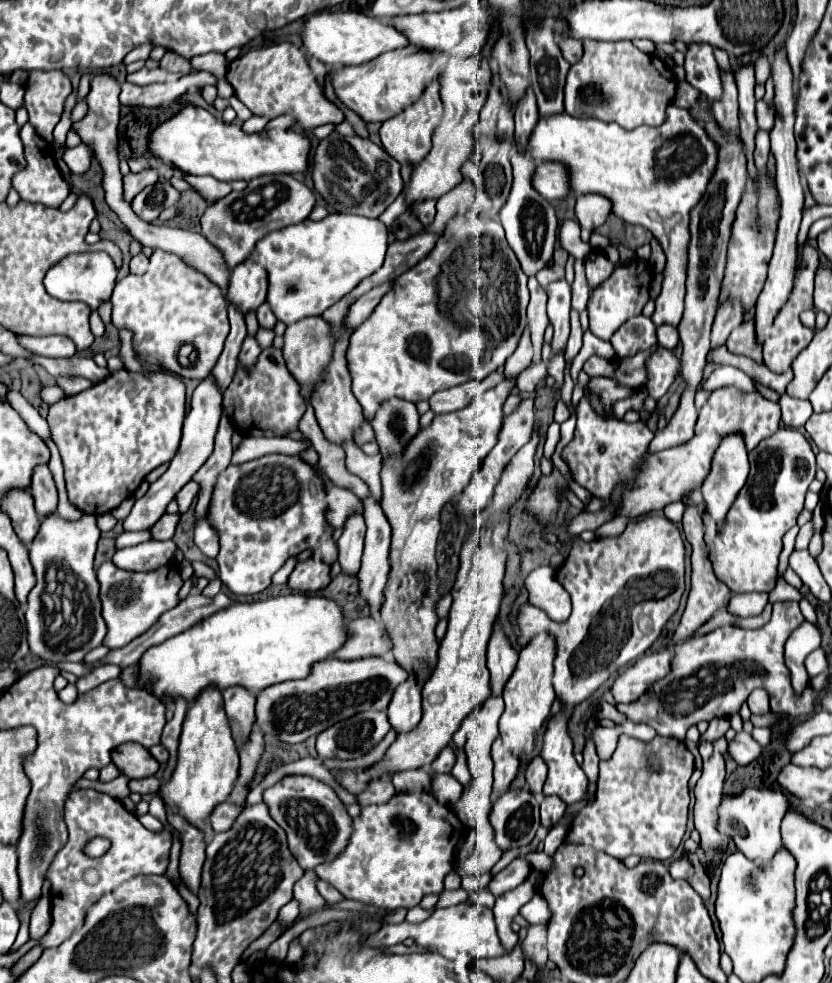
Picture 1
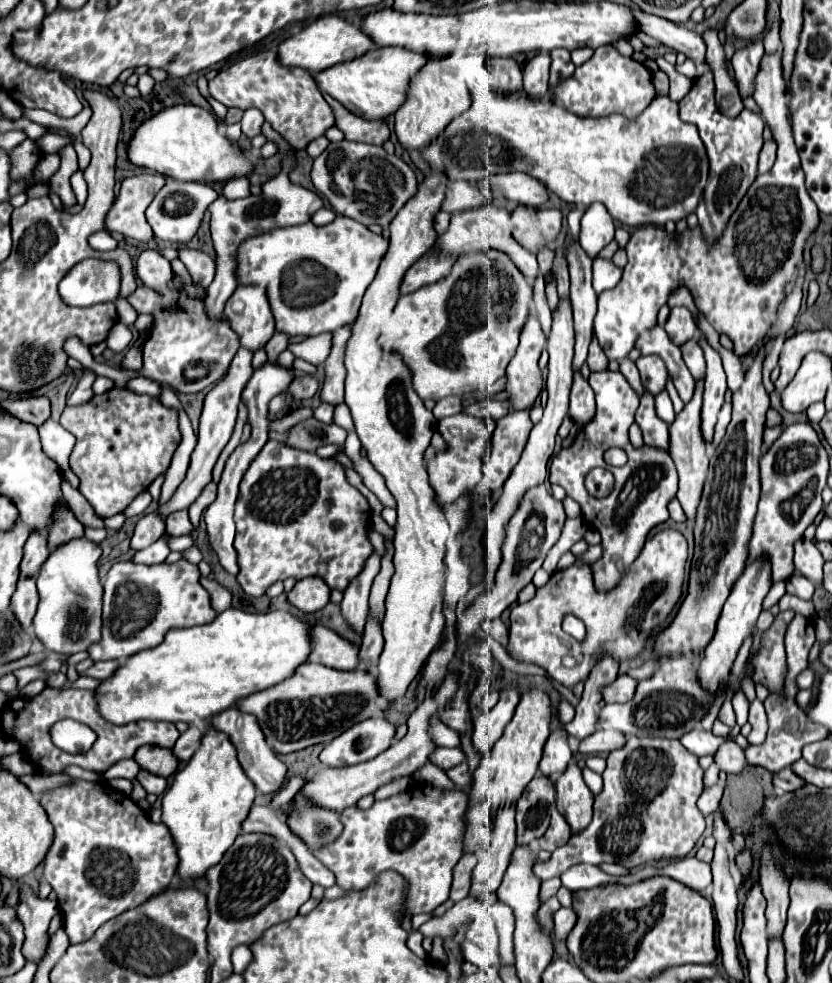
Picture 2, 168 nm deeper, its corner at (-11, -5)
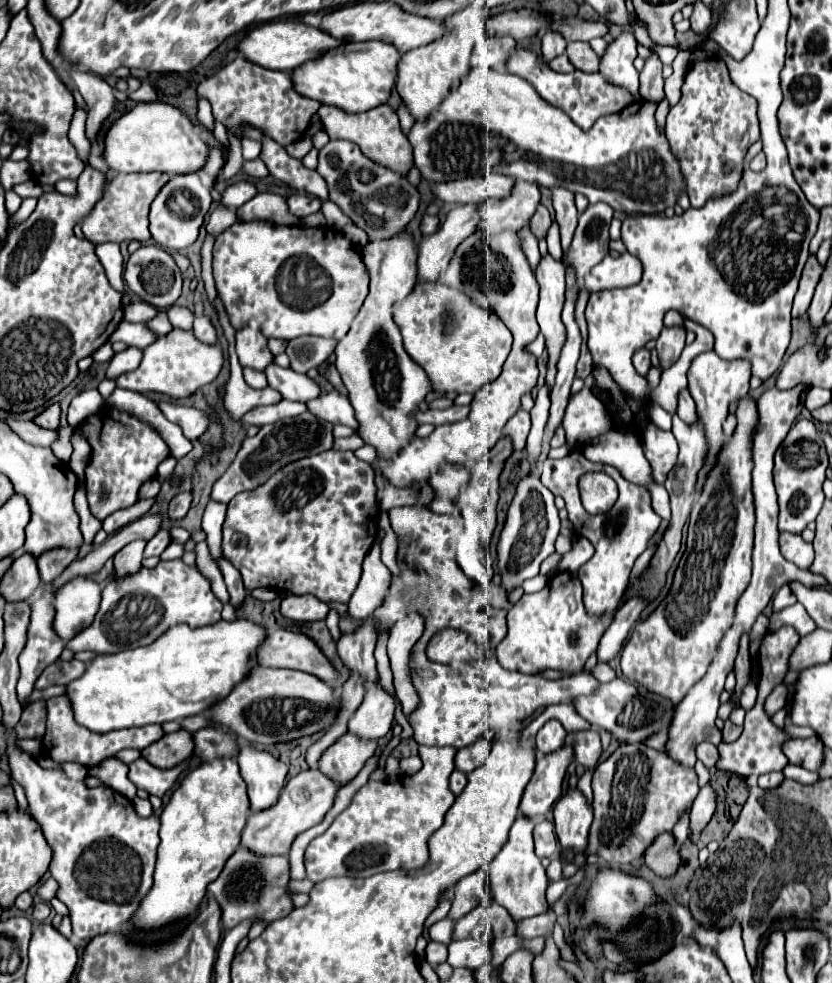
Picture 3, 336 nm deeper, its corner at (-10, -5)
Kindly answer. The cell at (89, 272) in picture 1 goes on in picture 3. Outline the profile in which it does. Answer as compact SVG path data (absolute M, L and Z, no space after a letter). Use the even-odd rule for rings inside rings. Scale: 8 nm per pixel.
M139 301L139 303L131 303L127 309L125 309L125 321L151 321L153 317L157 317L159 309L155 309L153 305L147 305L145 301Z

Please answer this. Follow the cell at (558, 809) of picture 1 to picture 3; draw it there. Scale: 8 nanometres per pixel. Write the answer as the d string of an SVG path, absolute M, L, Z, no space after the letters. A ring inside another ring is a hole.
M549 821L537 823L535 829L533 829L533 837L535 837L535 853L537 853L539 859L555 855L555 851L557 851L557 837L555 837L553 823L549 823Z

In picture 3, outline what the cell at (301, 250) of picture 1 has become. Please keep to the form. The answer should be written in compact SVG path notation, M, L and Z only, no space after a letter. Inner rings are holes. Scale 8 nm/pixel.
M235 221L217 235L213 247L213 279L219 299L235 331L255 325L265 337L291 341L303 335L341 339L367 295L367 271L353 243L331 227L285 227L269 221Z

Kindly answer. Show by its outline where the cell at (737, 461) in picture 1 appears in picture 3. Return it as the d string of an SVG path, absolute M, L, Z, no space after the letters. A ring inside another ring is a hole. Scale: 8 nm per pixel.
M743 397L743 401L739 401L737 405L735 417L737 429L733 437L727 439L727 445L719 455L719 465L715 467L715 473L707 477L703 493L693 503L687 547L679 561L679 567L675 569L673 585L659 607L645 621L635 625L629 641L621 649L623 675L629 681L639 683L647 691L669 699L673 705L677 705L689 693L689 689L707 673L725 631L733 625L735 605L751 579L751 549L755 525L755 509L751 501L751 433L757 421L755 401L751 397Z

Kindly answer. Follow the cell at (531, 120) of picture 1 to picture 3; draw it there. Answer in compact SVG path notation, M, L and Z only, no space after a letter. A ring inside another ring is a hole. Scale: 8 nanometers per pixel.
M547 33L543 37L543 47L541 47L541 55L545 61L551 61L553 57L565 53L565 39L561 33Z

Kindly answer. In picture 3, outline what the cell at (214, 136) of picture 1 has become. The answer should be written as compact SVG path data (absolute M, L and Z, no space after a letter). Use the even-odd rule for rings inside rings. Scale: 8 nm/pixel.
M137 103L131 111L121 115L103 137L103 159L119 173L161 171L169 175L193 173L203 167L207 159L207 145L197 137L193 123L175 107L167 103Z

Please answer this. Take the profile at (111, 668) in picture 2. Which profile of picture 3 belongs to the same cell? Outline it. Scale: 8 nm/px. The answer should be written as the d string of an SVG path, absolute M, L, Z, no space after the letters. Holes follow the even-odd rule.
M57 659L53 665L49 665L41 673L41 677L35 683L37 685L35 689L45 689L45 687L51 687L51 685L65 685L71 679L81 677L83 675L83 669L85 669L85 663L81 663L77 659L71 659L71 661Z

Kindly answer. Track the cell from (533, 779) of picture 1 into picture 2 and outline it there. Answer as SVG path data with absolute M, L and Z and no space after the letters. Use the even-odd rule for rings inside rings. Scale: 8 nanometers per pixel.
M552 731L548 737L548 745L544 747L544 755L540 761L540 773L544 777L556 777L564 773L572 759L572 751L568 747L568 735L564 731Z

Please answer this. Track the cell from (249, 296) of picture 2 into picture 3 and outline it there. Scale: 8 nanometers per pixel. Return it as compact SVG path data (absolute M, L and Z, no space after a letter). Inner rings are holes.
M241 329L237 333L237 355L241 367L255 371L265 371L273 361L273 353L267 349L267 337L263 337L259 329Z

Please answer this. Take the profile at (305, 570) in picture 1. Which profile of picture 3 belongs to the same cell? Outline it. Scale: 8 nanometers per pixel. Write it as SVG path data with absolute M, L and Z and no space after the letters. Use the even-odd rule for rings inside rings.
M285 595L281 601L281 615L291 621L299 623L313 623L313 621L323 621L329 613L329 607L323 605L317 597L295 597L295 595Z

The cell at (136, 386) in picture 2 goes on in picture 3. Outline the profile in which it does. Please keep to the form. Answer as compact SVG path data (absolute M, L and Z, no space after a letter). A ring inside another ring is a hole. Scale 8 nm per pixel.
M159 403L163 415L171 421L177 423L183 429L183 435L187 439L197 439L201 437L209 425L211 425L211 417L195 407L183 407L183 405L175 405L175 403Z

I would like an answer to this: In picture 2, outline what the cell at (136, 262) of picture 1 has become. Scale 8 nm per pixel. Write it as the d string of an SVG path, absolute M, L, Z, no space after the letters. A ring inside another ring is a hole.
M146 249L136 261L136 275L144 285L152 289L162 289L172 277L170 261L164 259L158 251Z

